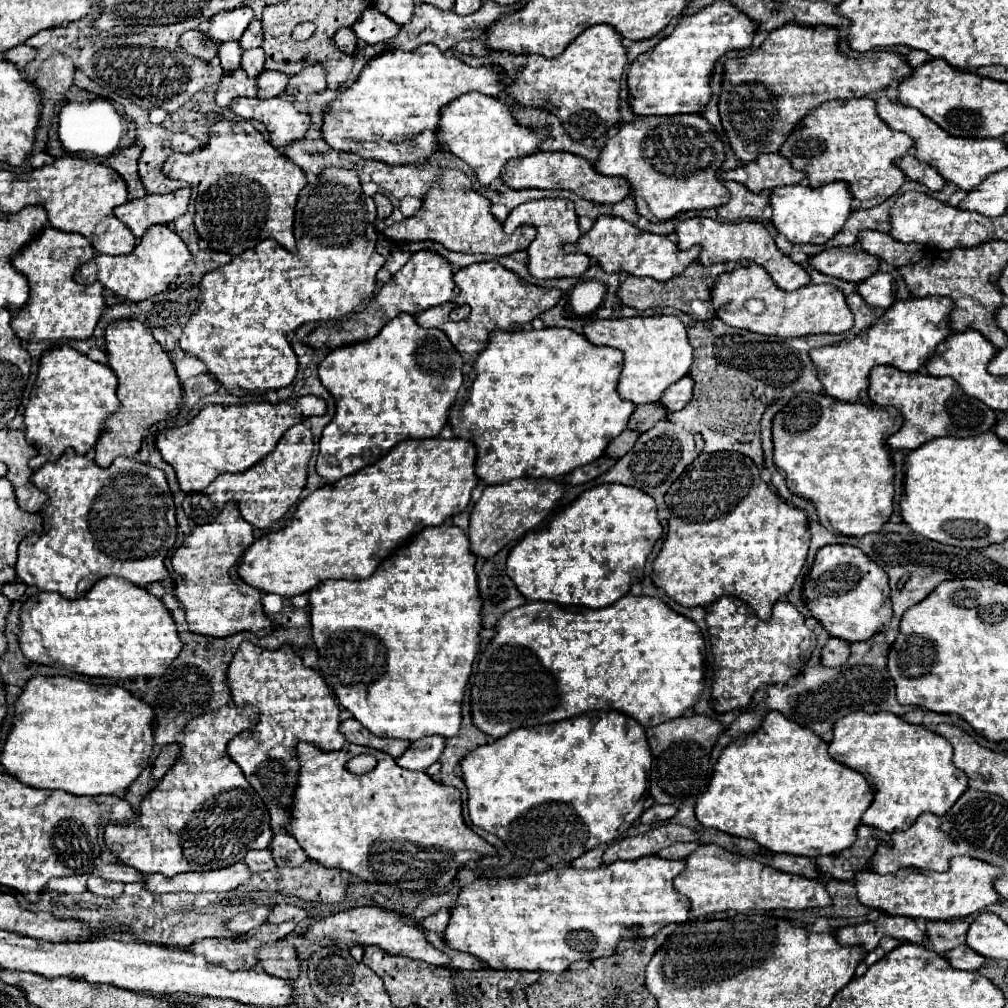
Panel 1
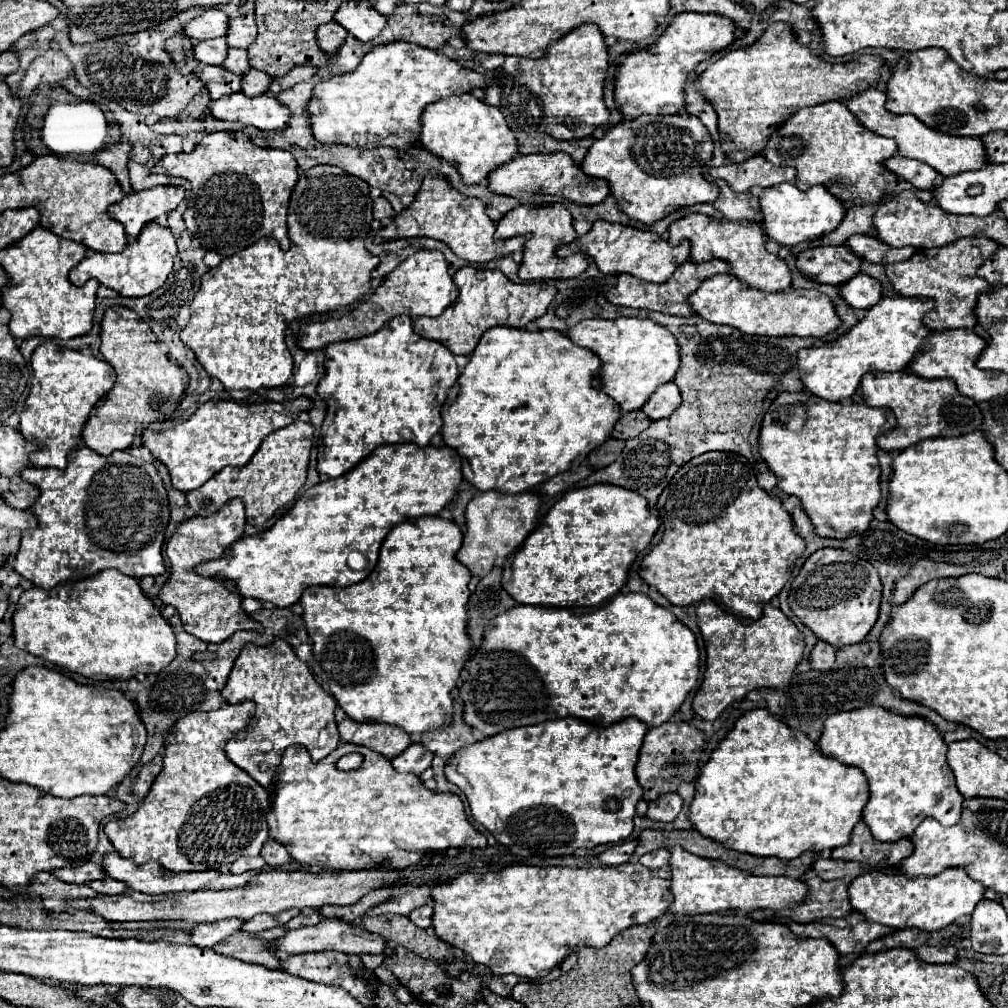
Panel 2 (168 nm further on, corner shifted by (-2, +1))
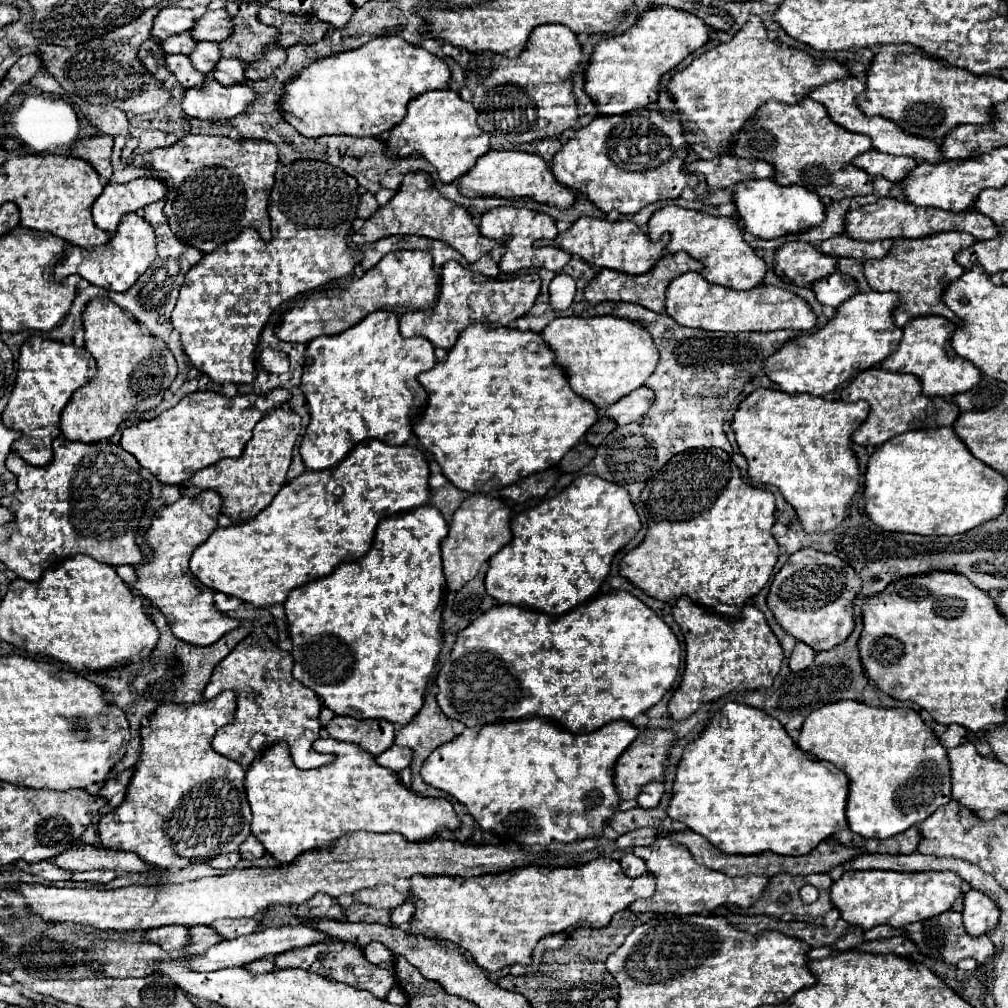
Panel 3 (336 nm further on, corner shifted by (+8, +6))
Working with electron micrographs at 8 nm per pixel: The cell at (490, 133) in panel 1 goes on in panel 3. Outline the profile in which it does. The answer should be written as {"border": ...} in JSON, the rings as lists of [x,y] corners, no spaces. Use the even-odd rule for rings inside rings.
{"border":[[[432,90],[428,94],[420,94],[418,98],[408,102],[406,116],[390,130],[386,138],[388,158],[398,160],[404,156],[420,154],[426,158],[438,172],[440,180],[450,184],[464,176],[474,162],[490,150],[490,134],[482,132],[476,126],[476,110],[470,102],[464,102],[456,92]]]}

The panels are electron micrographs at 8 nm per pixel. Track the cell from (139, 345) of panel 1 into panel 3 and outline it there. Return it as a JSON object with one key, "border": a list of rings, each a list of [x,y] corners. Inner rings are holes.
{"border":[[[106,296],[92,298],[86,304],[86,308],[82,310],[82,324],[84,324],[84,334],[86,334],[84,348],[96,360],[96,376],[86,386],[82,386],[80,390],[72,394],[70,402],[66,404],[62,412],[60,430],[66,440],[78,440],[78,442],[92,444],[92,442],[110,438],[116,432],[118,424],[126,418],[126,414],[130,412],[140,414],[140,412],[148,412],[156,408],[162,402],[164,392],[170,388],[172,380],[176,378],[176,360],[174,360],[174,354],[168,350],[168,346],[160,344],[154,336],[144,334],[140,330],[140,324],[132,320],[130,316],[126,316],[126,312]]]}

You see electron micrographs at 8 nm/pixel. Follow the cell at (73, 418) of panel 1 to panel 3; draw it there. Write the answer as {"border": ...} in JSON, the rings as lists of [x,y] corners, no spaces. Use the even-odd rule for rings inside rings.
{"border":[[[30,336],[20,346],[16,384],[2,414],[2,422],[8,428],[22,432],[22,436],[12,444],[12,452],[32,466],[48,464],[52,460],[52,440],[60,434],[60,414],[70,396],[80,386],[88,384],[94,372],[96,364],[88,350],[42,336]]]}

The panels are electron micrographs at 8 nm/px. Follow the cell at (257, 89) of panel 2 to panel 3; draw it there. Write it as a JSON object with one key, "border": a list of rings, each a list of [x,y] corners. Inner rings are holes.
{"border":[[[222,58],[220,64],[216,64],[216,68],[212,70],[212,76],[216,82],[224,84],[224,86],[232,86],[232,84],[240,84],[244,80],[244,68],[242,62],[236,58]]]}

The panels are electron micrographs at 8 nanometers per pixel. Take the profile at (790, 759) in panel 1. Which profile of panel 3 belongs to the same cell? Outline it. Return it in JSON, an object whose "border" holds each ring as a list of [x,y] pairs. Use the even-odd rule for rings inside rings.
{"border":[[[730,702],[712,716],[698,738],[686,744],[666,812],[672,820],[684,822],[690,830],[708,838],[724,854],[756,854],[770,850],[784,856],[800,856],[812,852],[840,828],[848,828],[846,798],[848,778],[844,772],[834,764],[812,760],[794,744],[776,718],[752,706]]]}

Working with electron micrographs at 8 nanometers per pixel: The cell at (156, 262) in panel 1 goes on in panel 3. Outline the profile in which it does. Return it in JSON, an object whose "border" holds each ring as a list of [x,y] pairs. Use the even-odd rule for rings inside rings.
{"border":[[[128,214],[120,222],[122,222],[120,228],[102,246],[94,246],[86,250],[80,246],[68,246],[64,252],[64,258],[56,264],[56,270],[54,270],[56,280],[62,280],[70,274],[80,274],[90,284],[106,290],[114,290],[114,292],[124,292],[130,286],[134,286],[138,276],[144,274],[146,268],[156,258],[156,244],[154,244],[156,236],[152,226],[138,214]]]}

